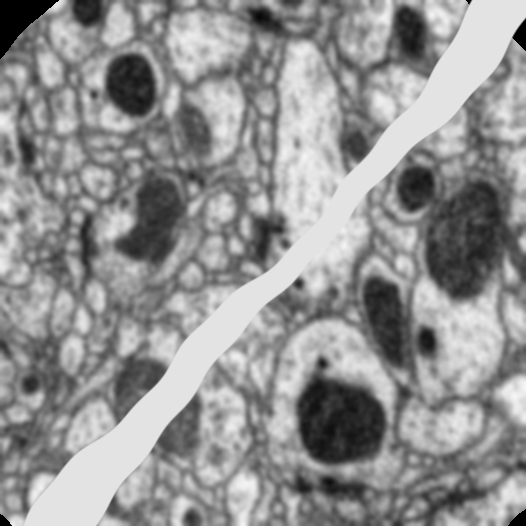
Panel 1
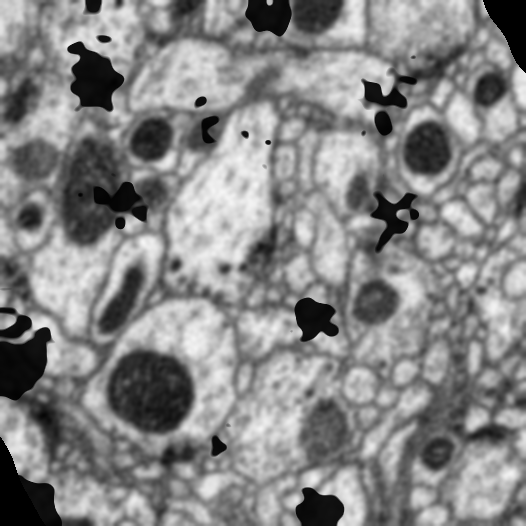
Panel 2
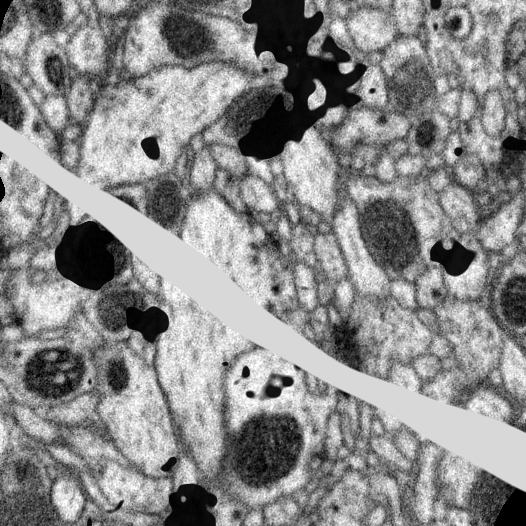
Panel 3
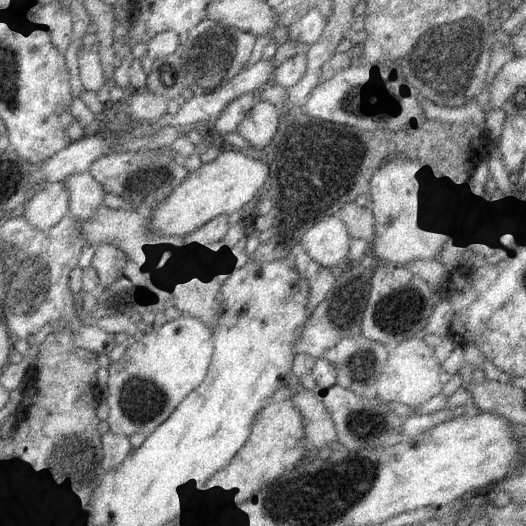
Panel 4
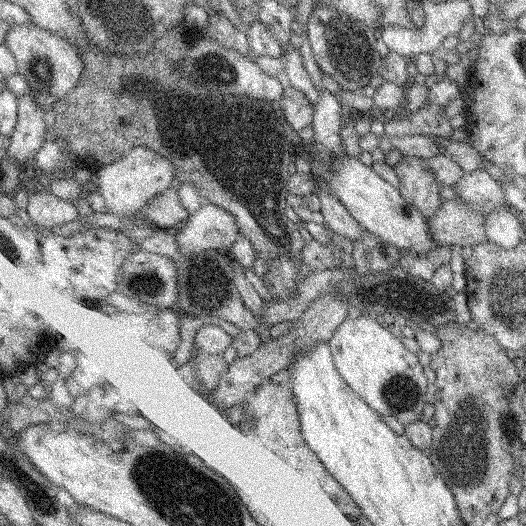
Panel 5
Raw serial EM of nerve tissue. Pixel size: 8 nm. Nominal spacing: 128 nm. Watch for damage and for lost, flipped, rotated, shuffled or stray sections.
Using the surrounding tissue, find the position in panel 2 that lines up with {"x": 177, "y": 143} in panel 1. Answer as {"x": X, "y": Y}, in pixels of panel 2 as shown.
{"x": 372, "y": 182}

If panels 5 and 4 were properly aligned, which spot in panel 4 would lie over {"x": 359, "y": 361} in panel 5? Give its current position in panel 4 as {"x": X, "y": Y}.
{"x": 172, "y": 369}

